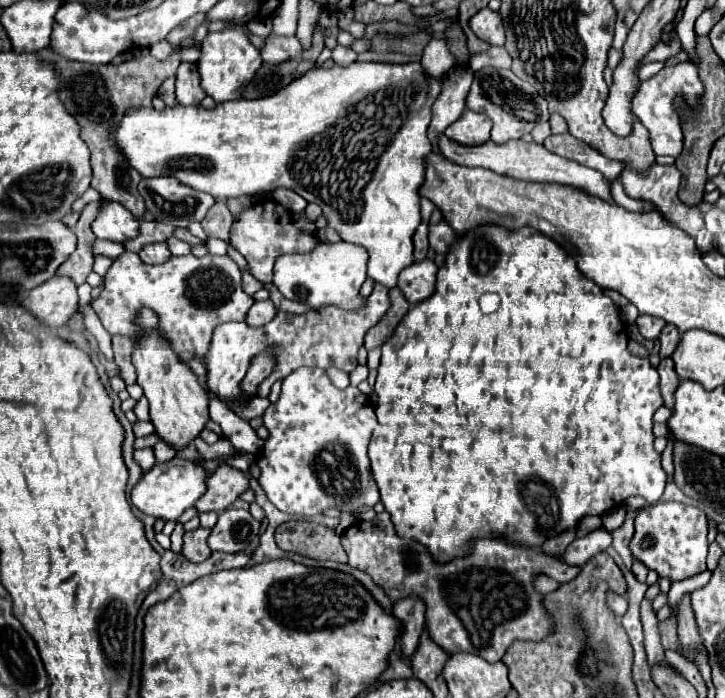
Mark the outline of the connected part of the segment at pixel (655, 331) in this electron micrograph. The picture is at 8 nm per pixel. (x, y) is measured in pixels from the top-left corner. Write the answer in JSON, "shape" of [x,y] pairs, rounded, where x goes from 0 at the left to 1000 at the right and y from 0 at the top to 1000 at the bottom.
{"shape":[[[881,453],[879,456],[879,470],[881,470],[884,481],[892,487],[903,487],[912,479],[914,467],[917,467],[917,461],[903,453]]]}

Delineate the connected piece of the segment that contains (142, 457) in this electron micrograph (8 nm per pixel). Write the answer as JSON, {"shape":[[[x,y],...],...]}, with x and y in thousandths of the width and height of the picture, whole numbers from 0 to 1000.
{"shape":[[[208,642],[186,645],[186,648],[183,648],[183,656],[186,656],[186,662],[194,668],[194,673],[197,673],[197,676],[208,673],[208,670],[211,670],[211,665],[214,665],[214,653],[211,653],[211,645],[208,645]]]}

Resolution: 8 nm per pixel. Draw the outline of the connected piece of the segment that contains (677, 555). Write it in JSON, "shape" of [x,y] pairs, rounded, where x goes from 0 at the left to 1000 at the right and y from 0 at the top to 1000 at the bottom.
{"shape":[[[909,719],[903,725],[884,728],[879,734],[876,765],[873,765],[873,774],[868,779],[876,802],[887,805],[895,817],[906,819],[909,828],[923,828],[926,834],[945,831],[945,828],[953,828],[959,822],[972,819],[975,817],[975,808],[972,808],[975,782],[978,782],[978,777],[975,777],[975,739],[972,739],[972,734],[961,725],[948,725],[939,719]]]}

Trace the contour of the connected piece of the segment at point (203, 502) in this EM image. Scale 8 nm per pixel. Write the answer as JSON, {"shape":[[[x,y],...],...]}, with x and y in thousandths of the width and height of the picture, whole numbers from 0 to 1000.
{"shape":[[[305,665],[294,679],[286,682],[286,702],[272,716],[272,734],[305,734],[321,722],[343,699],[341,679],[319,668]]]}

